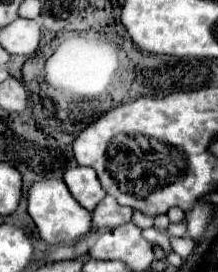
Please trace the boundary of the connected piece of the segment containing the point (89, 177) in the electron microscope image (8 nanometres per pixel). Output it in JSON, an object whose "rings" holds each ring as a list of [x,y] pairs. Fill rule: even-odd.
{"rings":[[[69,167],[63,175],[71,195],[87,209],[93,211],[95,205],[107,195],[91,167]]]}

